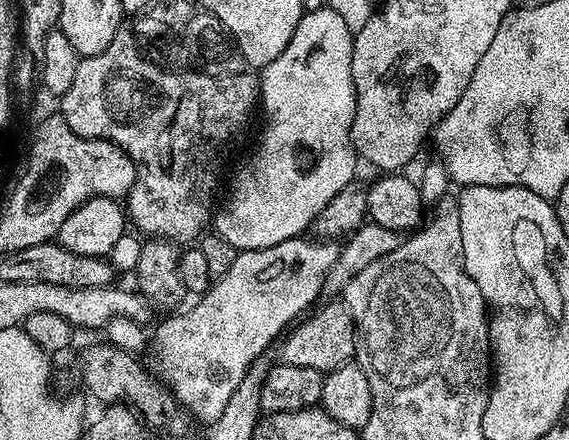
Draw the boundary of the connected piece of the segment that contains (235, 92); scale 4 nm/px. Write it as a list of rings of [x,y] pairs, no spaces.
[[[122,25],[103,53],[82,58],[79,69],[75,69],[71,89],[60,96],[59,113],[76,135],[84,139],[108,139],[124,149],[137,166],[135,185],[127,196],[127,215],[142,236],[170,241],[196,240],[210,226],[215,211],[213,190],[221,175],[225,150],[252,121],[253,110],[258,110],[261,85],[256,74],[215,76],[201,71],[164,71],[156,67],[141,56],[136,37],[128,31],[128,26]]]

